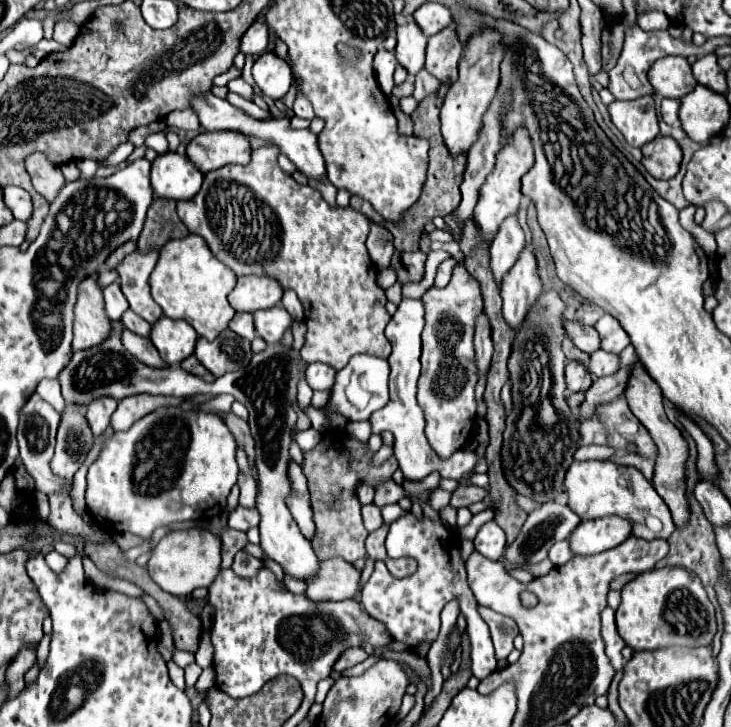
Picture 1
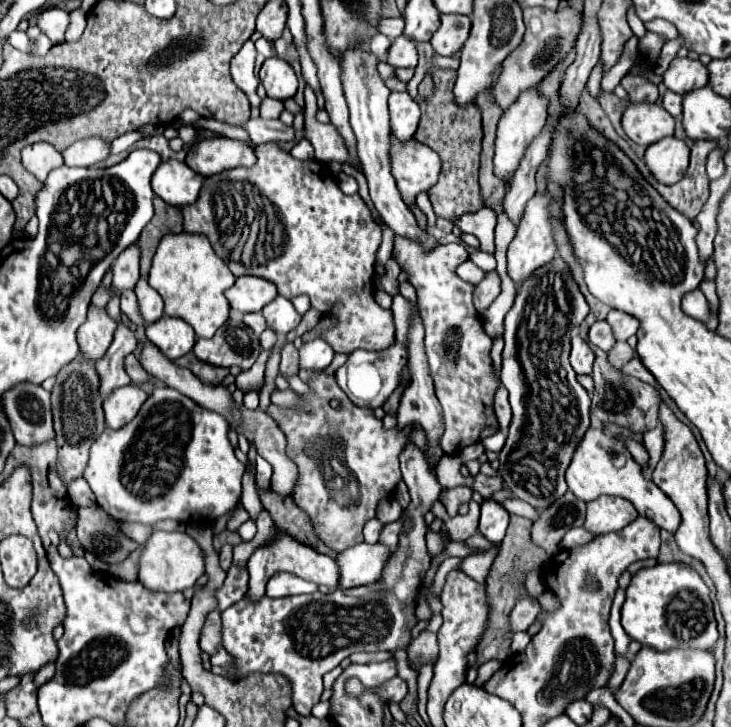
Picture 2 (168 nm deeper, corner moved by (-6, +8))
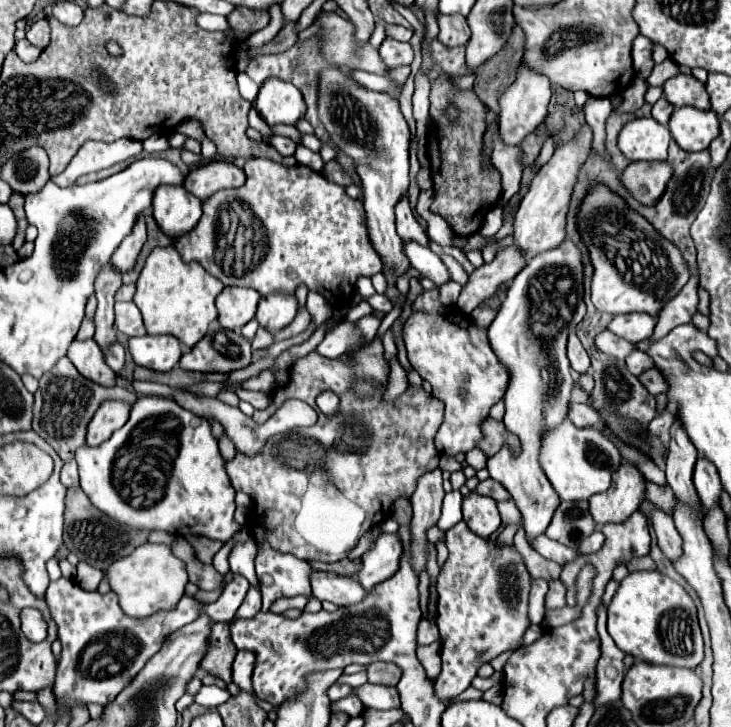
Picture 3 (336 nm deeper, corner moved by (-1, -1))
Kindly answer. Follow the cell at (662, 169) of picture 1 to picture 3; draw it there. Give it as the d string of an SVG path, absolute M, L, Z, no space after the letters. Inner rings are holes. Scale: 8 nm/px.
M631 162L621 172L621 182L643 206L653 206L671 178L667 162Z

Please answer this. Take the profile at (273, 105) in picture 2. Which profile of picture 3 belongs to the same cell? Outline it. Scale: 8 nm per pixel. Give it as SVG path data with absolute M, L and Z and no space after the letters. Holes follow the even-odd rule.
M273 126L271 128L275 134L281 134L281 136L287 136L291 140L295 140L297 144L301 144L301 132L295 128L295 126Z

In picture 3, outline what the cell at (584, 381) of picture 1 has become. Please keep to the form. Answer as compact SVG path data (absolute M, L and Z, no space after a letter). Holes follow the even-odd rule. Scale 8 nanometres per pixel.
M571 332L569 334L569 340L567 340L567 358L571 362L571 368L577 372L577 374L583 374L589 370L589 356L583 348L583 344L579 342L577 334Z

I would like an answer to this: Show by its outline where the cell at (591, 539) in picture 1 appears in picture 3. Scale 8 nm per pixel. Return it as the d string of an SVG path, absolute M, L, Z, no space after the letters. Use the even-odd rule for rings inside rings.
M621 462L621 466L613 472L611 488L589 498L591 516L595 518L595 522L597 522L599 528L603 524L607 524L607 522L625 522L641 506L643 500L645 500L645 478L643 478L643 474L637 470L635 464Z

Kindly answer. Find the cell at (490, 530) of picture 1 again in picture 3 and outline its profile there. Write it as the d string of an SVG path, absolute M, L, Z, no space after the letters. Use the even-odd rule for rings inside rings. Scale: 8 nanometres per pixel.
M471 492L463 498L463 520L475 534L481 534L485 538L493 536L493 532L501 524L497 502L489 496L479 496L477 492Z

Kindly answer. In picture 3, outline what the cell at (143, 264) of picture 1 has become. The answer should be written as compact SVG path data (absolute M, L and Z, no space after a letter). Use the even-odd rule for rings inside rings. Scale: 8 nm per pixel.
M115 302L115 328L127 336L145 336L141 312L133 302Z

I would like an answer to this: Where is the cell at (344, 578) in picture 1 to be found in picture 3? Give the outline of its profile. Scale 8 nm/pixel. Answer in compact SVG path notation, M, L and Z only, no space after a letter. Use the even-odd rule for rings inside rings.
M381 534L373 548L363 554L363 568L359 574L355 574L355 578L359 578L363 588L371 590L397 572L401 554L403 550L397 534Z

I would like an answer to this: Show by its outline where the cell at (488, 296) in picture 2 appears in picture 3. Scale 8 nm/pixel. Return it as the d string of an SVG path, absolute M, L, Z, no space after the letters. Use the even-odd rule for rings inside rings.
M517 246L503 248L491 264L477 268L469 276L469 284L463 288L457 308L465 314L471 314L485 298L493 296L501 282L511 282L525 266L525 258L521 258L521 250Z

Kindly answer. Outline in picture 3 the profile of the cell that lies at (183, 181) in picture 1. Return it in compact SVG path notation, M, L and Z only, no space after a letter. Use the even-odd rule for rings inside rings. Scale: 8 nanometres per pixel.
M159 186L153 196L153 218L159 230L177 240L201 218L201 202L183 186Z

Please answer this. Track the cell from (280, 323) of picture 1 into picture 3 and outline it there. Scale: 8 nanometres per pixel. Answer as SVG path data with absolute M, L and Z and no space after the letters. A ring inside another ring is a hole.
M269 294L261 298L255 318L269 332L279 332L297 314L297 298L293 294Z

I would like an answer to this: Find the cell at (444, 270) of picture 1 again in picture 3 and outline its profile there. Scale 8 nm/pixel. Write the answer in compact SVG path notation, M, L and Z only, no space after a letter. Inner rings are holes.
M449 282L447 286L439 288L439 294L441 294L441 302L445 302L445 306L451 306L457 302L457 298L461 294L461 286L457 282Z

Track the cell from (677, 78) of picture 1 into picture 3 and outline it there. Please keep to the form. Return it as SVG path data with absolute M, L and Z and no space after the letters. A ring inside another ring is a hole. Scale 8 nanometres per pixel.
M677 74L669 78L663 84L663 94L675 108L695 106L699 110L709 110L709 94L705 90L705 84L693 76Z

